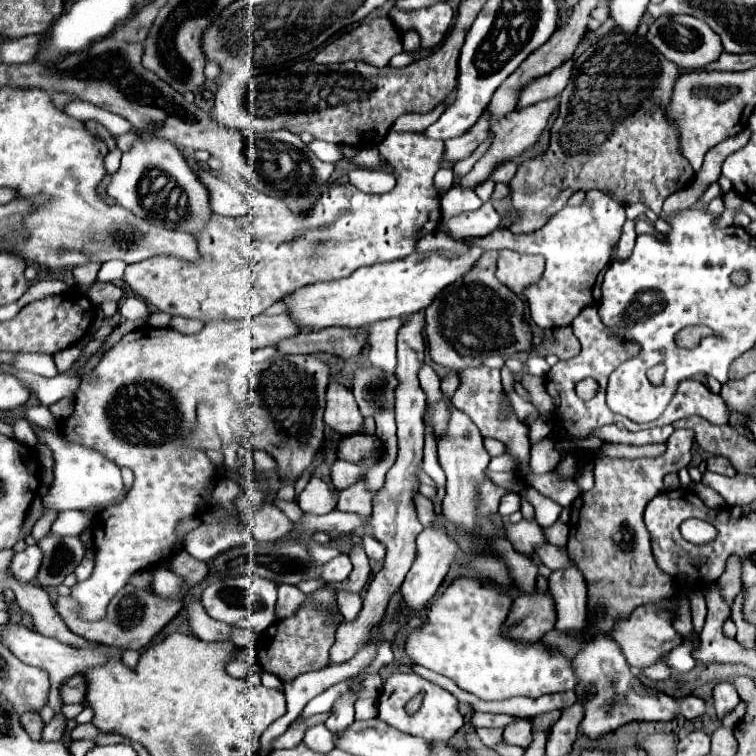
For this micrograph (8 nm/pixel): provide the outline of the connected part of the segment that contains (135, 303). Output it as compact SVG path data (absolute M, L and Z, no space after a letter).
M128 297L120 305L120 315L140 327L142 321L146 321L146 317L150 315L150 307L140 297Z

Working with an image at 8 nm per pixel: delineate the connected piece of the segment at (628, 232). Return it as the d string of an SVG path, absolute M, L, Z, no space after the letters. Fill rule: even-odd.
M626 221L626 223L624 223L624 227L622 227L620 241L618 241L618 261L624 261L624 259L628 259L628 255L632 253L634 241L636 241L634 221Z

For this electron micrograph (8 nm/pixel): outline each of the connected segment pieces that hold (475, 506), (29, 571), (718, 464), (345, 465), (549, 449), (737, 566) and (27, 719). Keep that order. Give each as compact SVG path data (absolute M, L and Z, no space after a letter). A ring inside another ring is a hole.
M452 407L452 419L448 427L448 439L444 443L438 443L438 459L442 469L446 471L446 497L442 503L442 513L448 521L456 523L458 527L464 527L468 531L474 531L478 535L496 535L492 531L492 523L488 523L488 515L498 511L500 497L510 493L502 487L496 487L486 475L486 467L490 461L490 455L486 453L482 445L482 435L478 427L472 423L468 415L462 411L456 411Z
M28 545L22 553L16 553L10 565L12 575L16 575L20 581L32 581L42 565L42 549L38 545Z
M710 457L708 461L708 469L710 471L714 471L714 473L720 473L720 475L736 475L736 469L732 467L732 463L730 463L730 459L726 459L726 457Z
M336 459L331 466L330 478L334 487L337 490L342 490L356 483L360 473L360 465Z
M542 439L532 447L530 453L530 469L538 475L554 471L560 461L560 453L554 451L554 443L550 439Z
M730 555L728 563L726 563L726 569L720 575L720 579L718 579L718 583L722 585L722 593L724 593L724 597L726 597L728 603L732 603L734 595L742 589L740 575L742 575L742 557Z
M34 711L24 713L24 715L20 717L20 723L22 723L24 731L26 731L34 741L40 739L40 733L42 733L42 729L44 729L44 723L42 723L42 719L40 719L38 713L34 713Z

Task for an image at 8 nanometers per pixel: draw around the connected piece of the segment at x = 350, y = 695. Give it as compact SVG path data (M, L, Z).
M360 675L358 683L356 683L348 693L344 693L344 695L334 703L334 707L332 707L332 715L330 715L330 719L328 719L328 729L330 729L334 741L354 723L354 701L356 701L356 699L354 699L354 691L360 687L362 679L364 679L364 675Z

